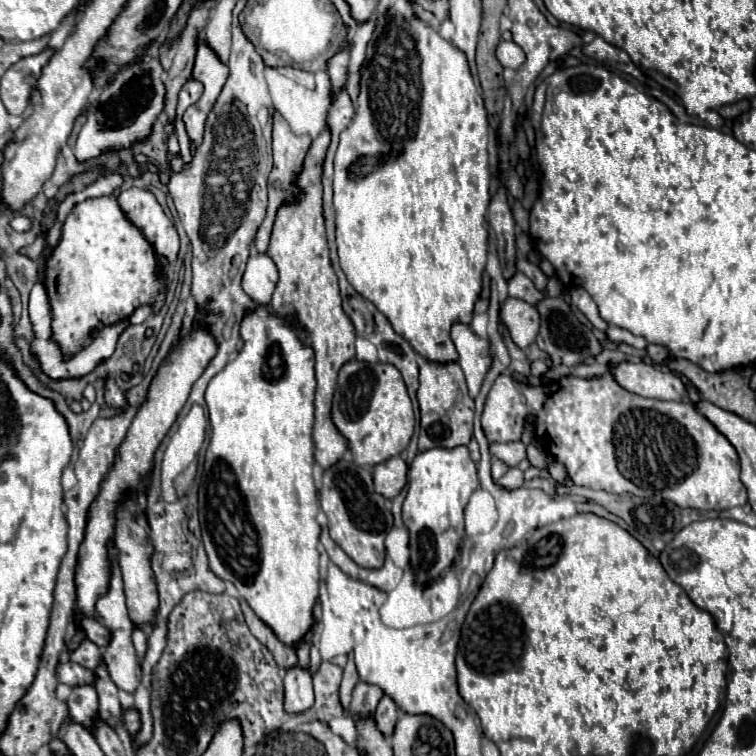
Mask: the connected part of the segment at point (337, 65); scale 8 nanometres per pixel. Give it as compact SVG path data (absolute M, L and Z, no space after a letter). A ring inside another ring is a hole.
M345 45L333 59L329 59L329 65L327 65L333 93L337 93L347 81L347 63L349 63L349 47Z

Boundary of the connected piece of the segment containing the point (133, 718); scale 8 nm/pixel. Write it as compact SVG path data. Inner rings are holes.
M129 707L129 709L123 709L123 723L125 723L125 729L131 737L135 737L135 733L139 733L141 729L141 715L135 707Z

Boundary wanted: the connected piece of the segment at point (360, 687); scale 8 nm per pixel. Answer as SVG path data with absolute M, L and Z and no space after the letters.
M357 683L353 689L353 697L349 703L349 715L357 721L357 719L367 719L369 715L373 715L379 699L383 697L383 691L375 685L367 685L367 683Z

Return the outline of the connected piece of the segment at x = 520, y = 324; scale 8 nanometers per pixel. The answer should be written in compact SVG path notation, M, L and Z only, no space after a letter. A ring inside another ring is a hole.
M509 297L501 305L501 319L503 319L505 327L509 329L513 341L521 349L529 347L535 341L535 337L539 333L539 313L533 305L525 303L523 299Z

